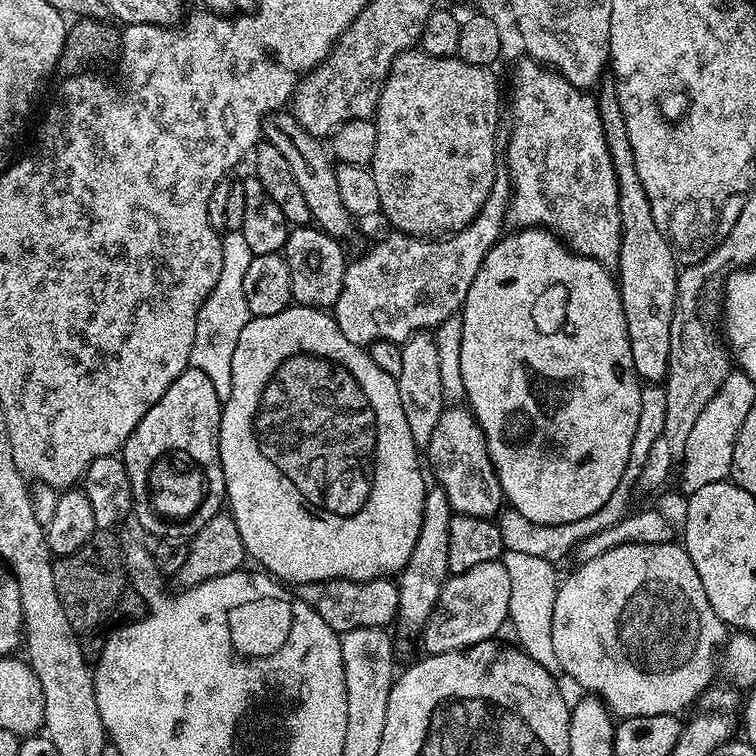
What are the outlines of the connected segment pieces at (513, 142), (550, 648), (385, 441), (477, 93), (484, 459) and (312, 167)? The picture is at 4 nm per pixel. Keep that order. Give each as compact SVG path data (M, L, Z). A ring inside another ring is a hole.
M524 58L516 70L516 85L512 88L512 137L508 140L508 169L507 175L510 177L512 186L512 200L508 203L507 223L513 229L522 228L547 228L555 236L559 236L573 252L586 258L594 258L605 268L612 270L620 262L620 243L622 234L620 233L620 210L619 198L620 190L618 178L614 170L614 162L610 158L610 150L606 144L606 134L602 132L602 118L596 105L596 97L591 91L575 88L566 78L562 78L558 73L546 68L544 65L531 58Z
M505 551L502 563L506 566L506 574L510 574L510 610L508 620L510 628L516 631L515 643L527 656L534 658L547 672L560 672L558 654L554 654L554 634L552 619L554 618L554 598L558 587L557 565L537 556L521 554L520 551Z
M289 306L289 308L282 310L278 314L270 314L269 316L252 316L251 319L246 322L246 326L242 329L242 334L238 337L238 346L234 349L232 382L233 390L230 393L230 398L222 404L220 409L220 457L222 458L222 470L224 471L226 508L238 526L238 534L242 534L245 553L247 553L251 559L253 556L253 558L261 564L257 565L259 565L267 575L273 578L292 576L291 583L293 585L309 584L312 580L342 579L359 580L363 582L366 580L392 578L399 574L399 572L401 572L406 566L406 562L410 562L410 554L414 551L414 542L418 542L418 530L422 530L422 506L424 505L426 483L424 484L424 476L420 473L420 464L422 468L422 456L416 447L414 438L410 438L410 429L406 423L406 413L402 410L402 398L398 398L396 377L386 374L386 370L382 370L376 365L374 358L370 358L370 354L367 350L359 344L350 342L350 338L346 338L346 334L342 334L342 330L338 326L335 315L329 314L327 311L318 308Z
M409 50L401 54L388 71L388 81L378 100L374 123L376 126L376 145L370 165L374 174L374 182L378 186L378 202L380 212L393 225L395 231L404 232L408 236L423 236L425 238L443 238L470 226L482 210L486 198L492 192L492 187L498 175L496 169L496 127L500 124L500 84L492 73L491 67L474 66L470 62L456 56L431 56L422 50Z
M445 407L428 443L426 464L427 467L428 464L432 467L432 472L436 475L435 483L446 494L455 515L492 518L505 507L504 491L498 482L498 474L490 458L484 431L471 408Z
M280 110L275 113L276 125L269 127L266 132L267 143L278 146L278 150L286 162L290 162L290 171L302 189L302 195L310 205L315 227L321 228L326 234L330 234L336 240L347 241L347 236L352 232L354 217L350 210L346 210L342 197L338 195L338 174L334 157L326 147L325 141L319 136L311 136L304 127L297 122L291 111ZM269 131L269 132L268 132Z

